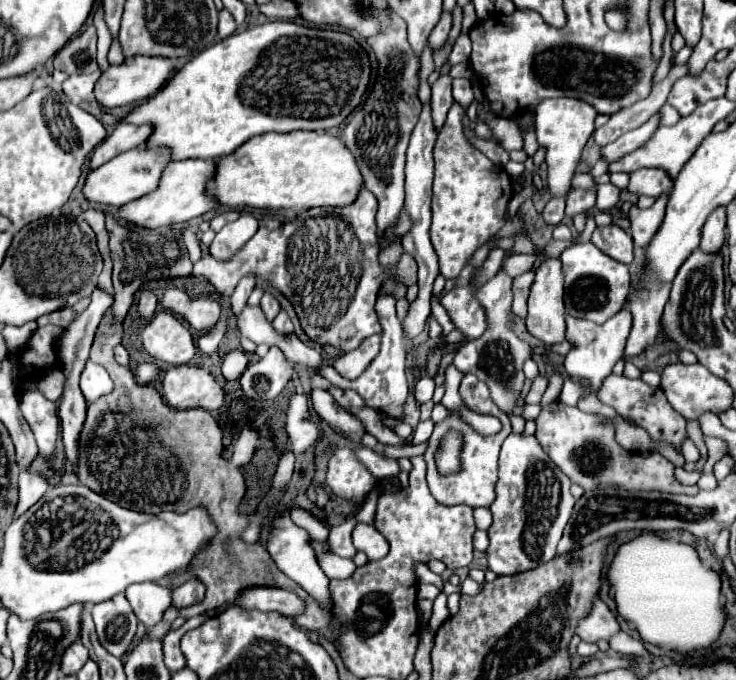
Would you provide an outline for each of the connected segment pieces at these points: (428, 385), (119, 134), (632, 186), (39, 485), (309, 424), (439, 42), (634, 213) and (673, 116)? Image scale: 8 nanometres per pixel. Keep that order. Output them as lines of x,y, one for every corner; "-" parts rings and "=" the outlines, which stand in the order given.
423,376
417,386
415,386
415,400
417,404
423,404
423,402
429,402
431,396
433,396
433,390
435,390
435,382
429,378
429,376
=
117,124
117,128
113,130
111,136
107,136
93,152
91,152
91,160
89,160
89,168
97,168
105,162
109,162
113,156
129,150
129,148
137,148
141,146
147,136
151,134
149,126
131,126
131,124
=
645,168
645,170
635,170
631,174
629,182
629,192
635,194
645,194
645,196
659,196
663,192
669,192
673,186
673,180
665,170
661,168
=
21,472
19,474
19,500
13,512
13,518
19,518
19,514
27,512
33,504
39,502
39,498
45,494
47,490
47,480
41,474
35,472
=
295,394
287,410
287,434
295,454
301,454
315,446
321,436
319,426
309,414
309,400
305,394
=
443,12
441,18
439,18
439,22
437,22
437,26
433,28
433,32
431,32
431,36
429,36
429,44
431,44
433,52
439,50
439,48
445,44
447,36
449,36
449,30
451,30
451,24
453,24
451,12
=
659,196
657,202
647,208
647,210
639,210
639,208
631,208
629,210
629,218
631,218
631,236
635,242
635,248
641,248
645,244
649,244
649,240
653,238
653,234
657,232
661,220
663,220
663,212
665,212
665,202
667,196
=
665,104
665,106
661,108
661,124
663,124
663,126
671,126
671,124
675,124
677,120
679,120
679,112
677,112
673,106

